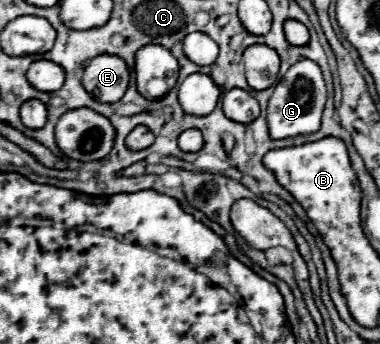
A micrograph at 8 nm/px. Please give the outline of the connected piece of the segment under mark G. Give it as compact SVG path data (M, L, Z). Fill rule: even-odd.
M312 60L296 62L294 66L290 66L290 70L278 82L278 86L274 88L274 94L268 102L266 122L268 122L270 138L280 140L280 138L292 138L292 136L318 132L324 104L326 104L326 84L324 84L318 64L314 64Z

